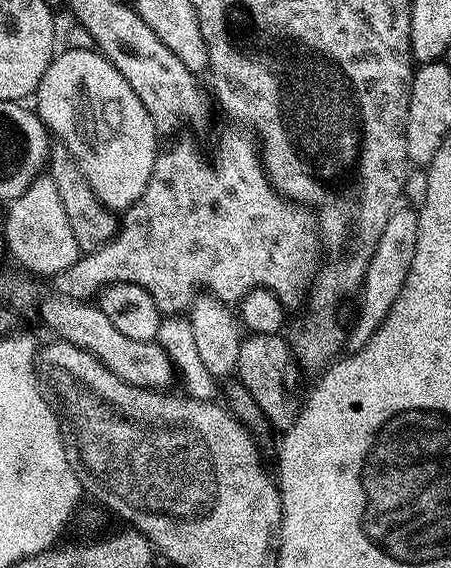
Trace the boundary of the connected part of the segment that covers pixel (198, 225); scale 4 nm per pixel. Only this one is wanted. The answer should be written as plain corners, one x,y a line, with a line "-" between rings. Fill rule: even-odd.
230,127
234,128
219,134
218,141
214,144
214,157
210,161
206,161
205,154
198,149
198,144
194,140
175,139
173,141
175,144
167,152
166,149
159,151
156,162
152,166
152,178
148,178
148,186
144,186
144,194
140,194
138,201
131,208
127,208
125,212
121,213
118,230
114,233
113,238
103,248
97,248
95,252
79,255
76,263
58,273
56,277
57,291
61,295
69,296
72,300
89,301
91,298
97,297
98,293
110,284
135,284
144,290
148,290
148,294
152,294
152,302
156,302
156,306
163,314
170,314
170,312
185,313
193,304
195,296
203,290
214,296
215,299
221,300
223,304
234,306
252,290
266,288
287,309
301,309
310,294
310,286
314,283
314,275
318,272
320,261
324,256
322,239
318,236
318,218
313,211
307,210
295,204
294,201
281,196
270,185
270,179
266,176
264,160
260,155
260,148
255,137
241,127

